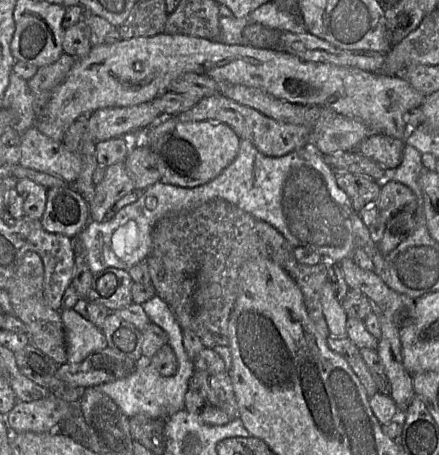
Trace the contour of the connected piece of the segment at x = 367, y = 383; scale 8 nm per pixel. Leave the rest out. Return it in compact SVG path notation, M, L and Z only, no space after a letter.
M329 335L327 338L327 344L331 350L341 355L347 361L353 372L359 378L369 398L378 393L377 386L359 349L350 339L347 337L339 339Z

